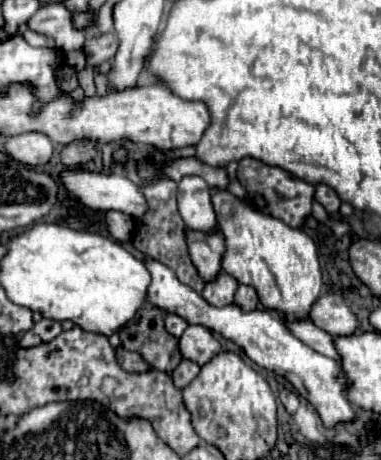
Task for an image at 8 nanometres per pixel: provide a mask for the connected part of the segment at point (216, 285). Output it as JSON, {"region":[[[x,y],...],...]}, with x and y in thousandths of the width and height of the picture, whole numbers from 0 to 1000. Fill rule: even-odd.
{"region":[[[575,591],[564,609],[554,609],[554,613],[538,617],[528,643],[543,657],[564,661],[564,665],[596,665],[596,661],[612,657],[622,622],[627,622],[627,613],[612,600],[601,600],[596,591]]]}

